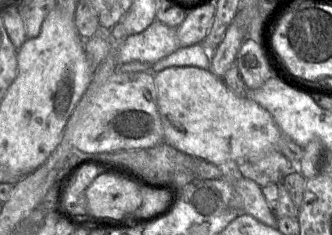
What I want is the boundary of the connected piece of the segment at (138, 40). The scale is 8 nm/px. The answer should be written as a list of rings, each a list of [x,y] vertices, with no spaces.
[[[155,20],[143,32],[126,38],[118,51],[117,61],[118,65],[131,61],[153,65],[179,48],[176,28]]]

